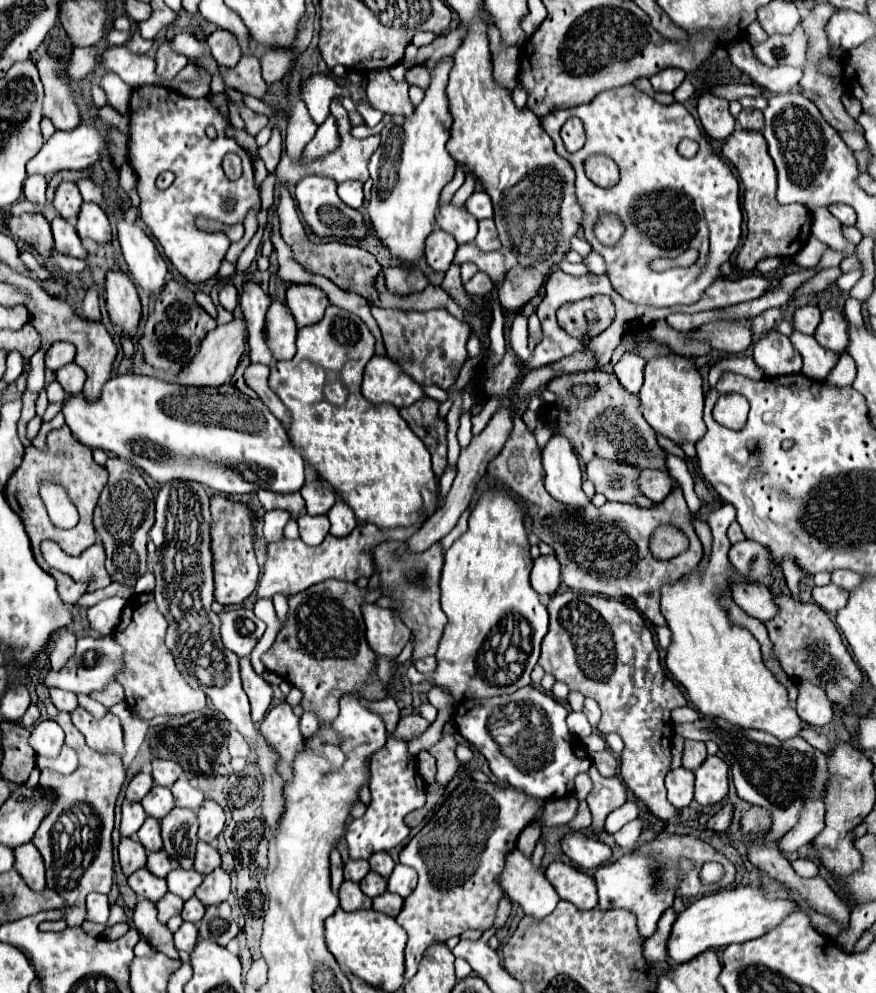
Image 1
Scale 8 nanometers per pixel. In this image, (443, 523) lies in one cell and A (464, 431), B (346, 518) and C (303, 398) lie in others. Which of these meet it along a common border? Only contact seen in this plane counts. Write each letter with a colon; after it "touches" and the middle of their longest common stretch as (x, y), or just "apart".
A: touches (469, 442)
B: apart
C: touches (428, 513)

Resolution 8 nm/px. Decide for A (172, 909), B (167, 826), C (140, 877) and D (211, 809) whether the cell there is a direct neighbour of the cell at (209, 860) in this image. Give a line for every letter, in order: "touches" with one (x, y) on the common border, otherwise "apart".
A: apart
B: touches (195, 853)
C: apart
D: touches (206, 842)

